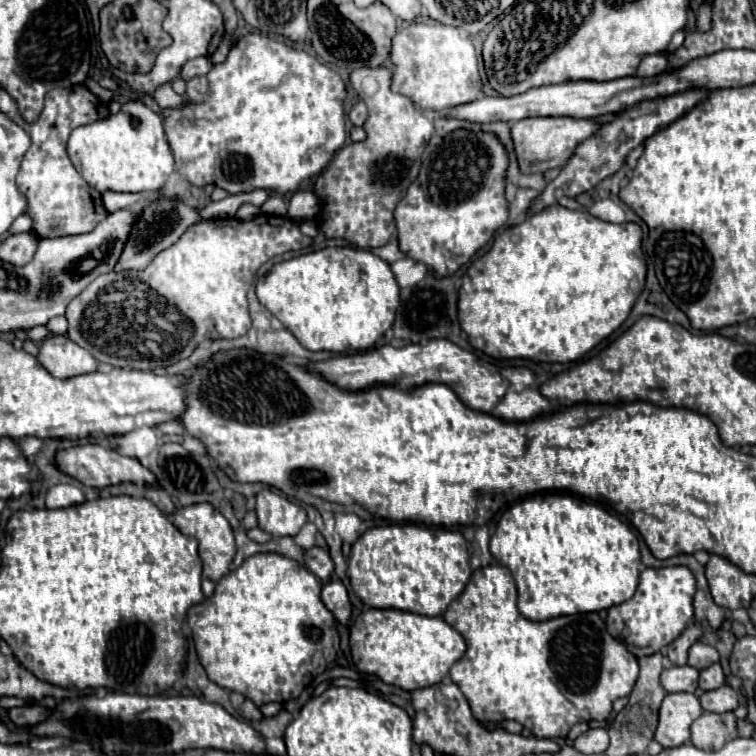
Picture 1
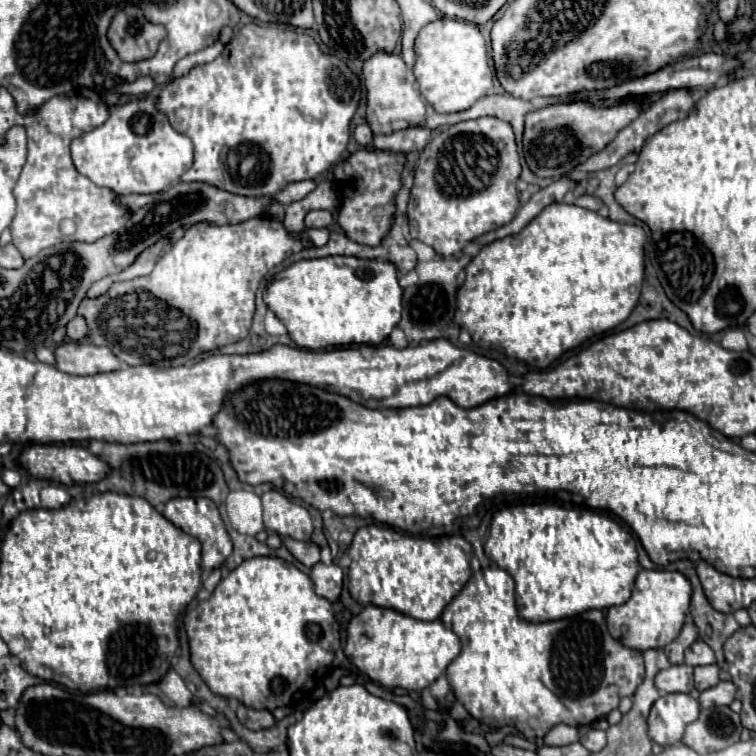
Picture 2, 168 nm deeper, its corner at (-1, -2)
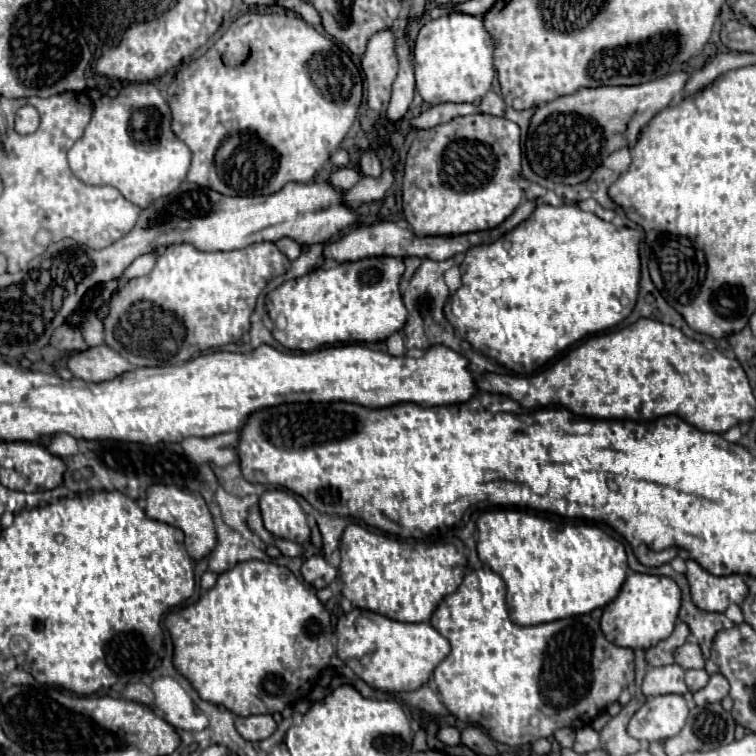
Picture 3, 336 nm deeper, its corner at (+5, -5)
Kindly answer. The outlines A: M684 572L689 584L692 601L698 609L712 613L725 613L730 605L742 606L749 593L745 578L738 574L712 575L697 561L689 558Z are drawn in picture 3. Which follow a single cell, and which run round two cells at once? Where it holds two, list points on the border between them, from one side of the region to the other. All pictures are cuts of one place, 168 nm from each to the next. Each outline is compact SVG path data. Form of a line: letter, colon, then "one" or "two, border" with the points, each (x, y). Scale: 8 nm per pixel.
A: one

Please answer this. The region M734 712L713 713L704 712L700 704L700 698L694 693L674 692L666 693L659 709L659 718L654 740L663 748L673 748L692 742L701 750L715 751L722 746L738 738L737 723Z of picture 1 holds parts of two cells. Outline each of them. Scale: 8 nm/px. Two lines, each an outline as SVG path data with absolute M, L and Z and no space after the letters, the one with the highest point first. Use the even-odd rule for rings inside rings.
M666 693L659 709L654 740L663 748L686 744L691 737L691 724L704 713L700 698L694 693Z
M704 712L691 724L690 742L701 750L715 751L738 738L737 723L734 712Z

